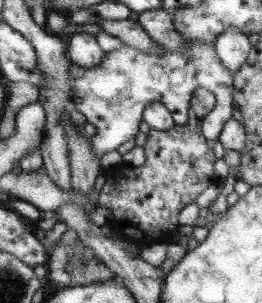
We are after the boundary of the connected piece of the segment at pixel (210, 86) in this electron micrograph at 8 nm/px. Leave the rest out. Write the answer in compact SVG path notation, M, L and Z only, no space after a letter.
M193 38L182 39L184 44L178 50L165 50L156 44L158 50L150 54L123 45L105 52L101 62L93 68L82 68L70 62L68 79L72 86L72 106L95 128L95 134L87 139L97 161L105 152L115 150L134 138L142 121L142 110L150 102L159 101L167 107L175 125L185 124L189 117L189 98L198 88L205 88L214 95L214 105L202 120L202 134L207 140L218 140L235 107L233 74L222 65L213 44L195 42Z

